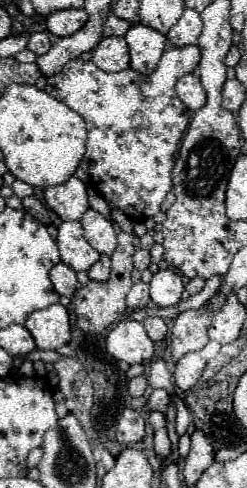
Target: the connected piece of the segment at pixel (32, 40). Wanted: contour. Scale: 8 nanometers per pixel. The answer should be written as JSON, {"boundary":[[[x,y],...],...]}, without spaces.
{"boundary":[[[32,33],[32,35],[28,37],[26,49],[30,49],[30,51],[36,53],[36,55],[44,55],[44,53],[50,49],[50,39],[48,39],[48,35],[46,35],[46,33]]]}

